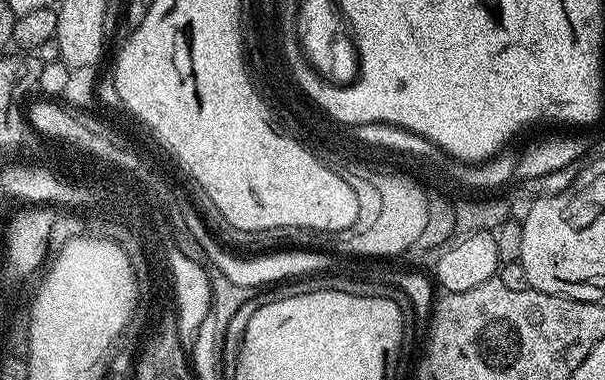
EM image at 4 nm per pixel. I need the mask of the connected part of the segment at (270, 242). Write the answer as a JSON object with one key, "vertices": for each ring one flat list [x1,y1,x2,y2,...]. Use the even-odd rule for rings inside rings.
{"vertices":[[399,173,390,178,390,191,378,191,378,187,370,187,366,179,354,179,352,189,358,198,358,216,348,229,327,234,324,231,313,231,307,227,277,227,267,231,249,231,236,229,212,205,212,201,204,193,204,189,195,186,192,202,198,208,199,215,206,221,211,235,228,251,241,253,246,257,271,255,274,251,287,249,322,249,325,243,331,252,339,251,342,255,398,255,408,252,411,240,422,231,425,222,426,208,420,193,420,186,413,178]]}

